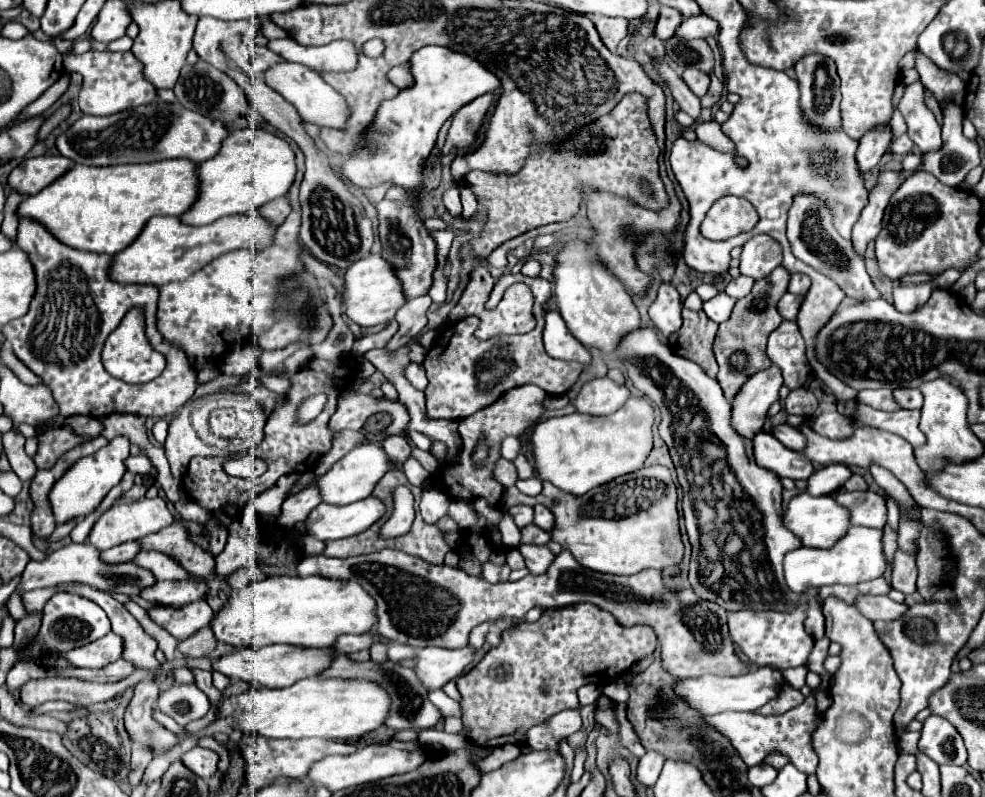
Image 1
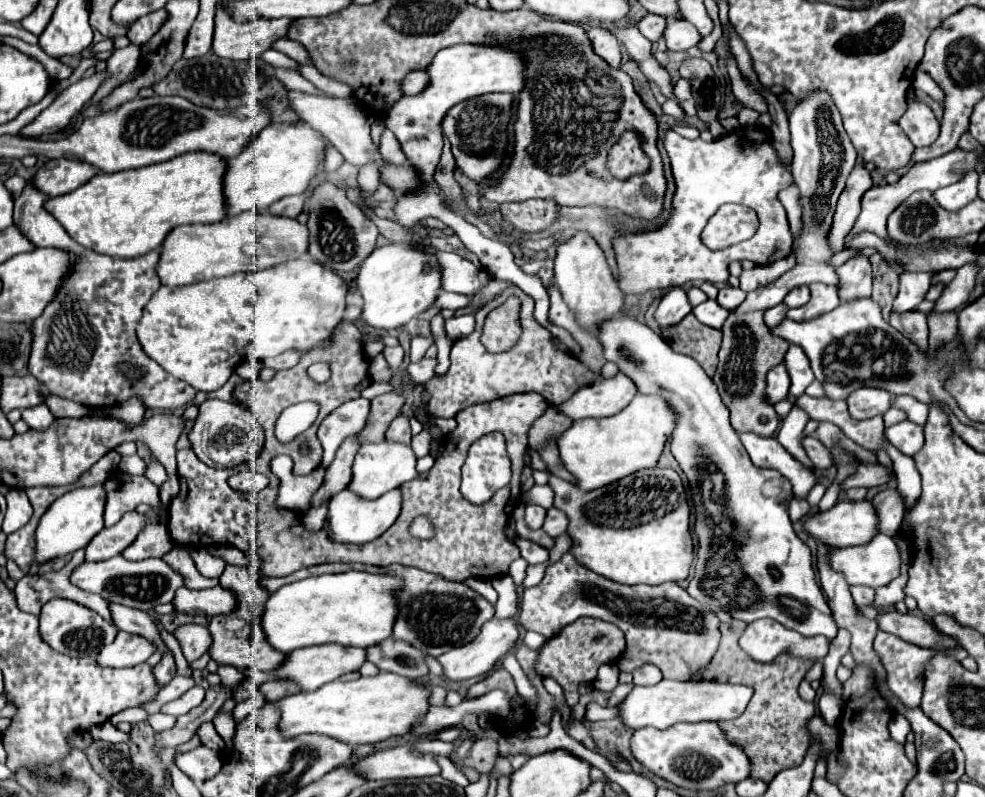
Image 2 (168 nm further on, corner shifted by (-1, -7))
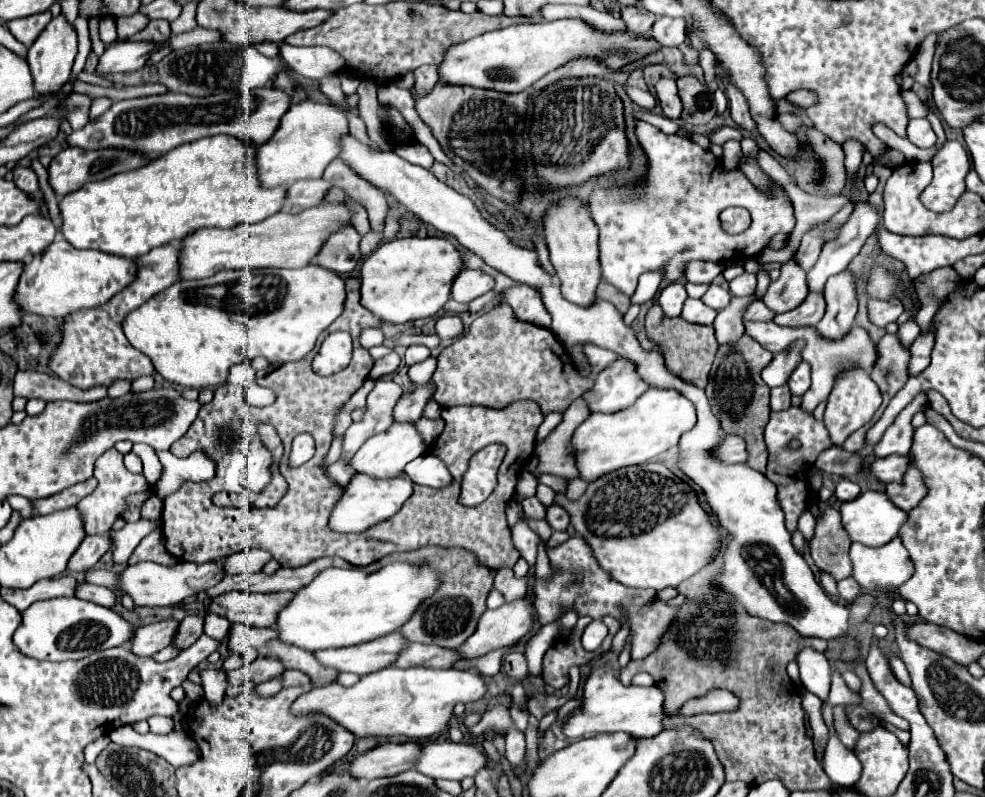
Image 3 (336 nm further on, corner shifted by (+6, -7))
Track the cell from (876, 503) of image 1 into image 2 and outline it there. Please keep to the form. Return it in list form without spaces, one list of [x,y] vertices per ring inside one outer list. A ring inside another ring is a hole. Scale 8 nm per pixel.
[[[885,488],[871,502],[875,506],[875,512],[879,514],[879,530],[887,536],[895,536],[899,532],[905,514],[905,506],[897,490]]]

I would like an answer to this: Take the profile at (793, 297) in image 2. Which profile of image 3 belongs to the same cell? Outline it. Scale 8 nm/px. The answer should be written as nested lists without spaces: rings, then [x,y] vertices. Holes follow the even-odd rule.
[[[788,260],[782,264],[780,278],[776,282],[770,282],[768,292],[764,294],[764,304],[774,312],[782,314],[788,310],[794,310],[804,302],[808,296],[808,286],[806,286],[806,272],[794,262]]]

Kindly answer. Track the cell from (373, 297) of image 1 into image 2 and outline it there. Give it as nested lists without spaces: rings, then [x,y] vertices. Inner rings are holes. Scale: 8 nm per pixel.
[[[389,244],[375,248],[361,264],[357,274],[357,292],[363,298],[361,320],[379,330],[405,326],[411,318],[431,308],[441,288],[439,264],[435,256],[413,250],[407,244]]]

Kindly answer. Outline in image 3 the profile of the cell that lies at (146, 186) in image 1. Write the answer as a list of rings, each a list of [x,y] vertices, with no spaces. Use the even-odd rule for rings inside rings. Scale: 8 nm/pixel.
[[[220,134],[178,146],[176,150],[152,160],[148,166],[86,184],[82,190],[66,194],[60,200],[60,230],[76,248],[94,248],[124,258],[138,258],[156,246],[182,240],[200,228],[232,228],[246,222],[260,222],[282,210],[286,192],[288,188],[268,190],[260,186],[252,142],[240,142],[240,138]]]

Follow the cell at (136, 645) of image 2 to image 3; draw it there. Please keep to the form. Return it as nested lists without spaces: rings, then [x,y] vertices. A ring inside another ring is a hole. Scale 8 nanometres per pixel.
[[[162,620],[150,626],[140,626],[134,630],[130,650],[138,656],[152,656],[162,648],[172,644],[172,634],[176,634],[178,620]]]

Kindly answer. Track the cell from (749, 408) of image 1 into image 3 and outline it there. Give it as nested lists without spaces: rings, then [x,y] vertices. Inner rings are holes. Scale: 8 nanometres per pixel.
[[[796,342],[796,346],[790,346],[788,350],[774,356],[774,360],[766,366],[762,372],[762,380],[774,388],[788,382],[788,376],[796,370],[796,366],[802,362],[800,350],[804,350],[804,342]]]

